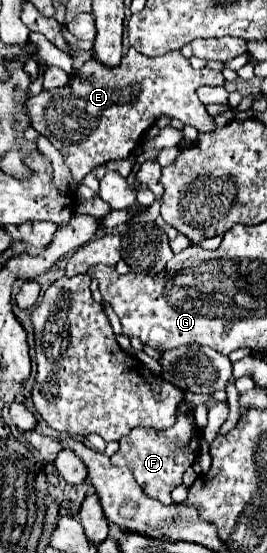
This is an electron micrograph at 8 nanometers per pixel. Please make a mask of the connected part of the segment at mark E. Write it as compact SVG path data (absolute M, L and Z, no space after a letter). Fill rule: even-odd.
M129 48L129 52L121 58L121 64L115 68L107 68L97 58L91 58L89 62L83 64L83 68L79 70L79 76L71 78L67 86L43 90L41 94L29 98L25 104L25 114L29 116L31 126L39 134L47 136L49 142L63 154L63 160L73 174L73 180L79 182L95 166L103 166L111 160L127 158L129 154L133 154L133 150L143 142L145 132L155 124L155 120L159 116L177 118L185 124L191 124L201 134L213 132L217 128L217 124L215 124L213 116L207 114L207 110L201 104L201 100L197 98L195 90L203 84L223 86L223 82L225 82L225 78L221 72L211 70L211 68L195 70L181 52L169 52L169 54L163 54L157 58L147 58L147 56L139 54L135 48Z

